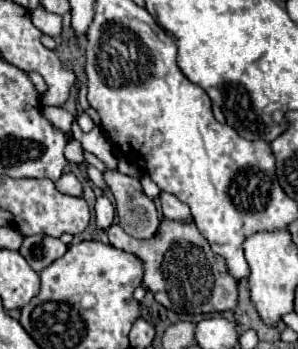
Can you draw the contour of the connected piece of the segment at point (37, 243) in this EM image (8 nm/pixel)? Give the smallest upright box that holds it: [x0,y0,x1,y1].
[18,235,68,273]

